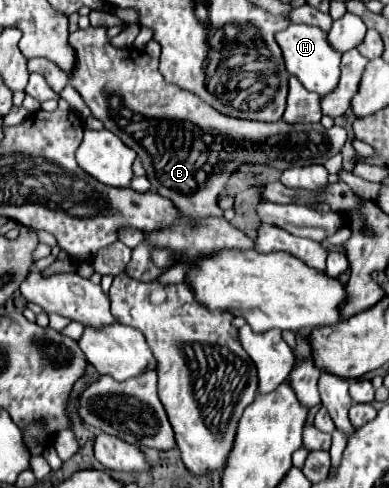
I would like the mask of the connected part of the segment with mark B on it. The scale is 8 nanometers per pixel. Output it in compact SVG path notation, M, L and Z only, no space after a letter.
M89 27L85 31L79 29L69 35L69 43L75 45L77 53L77 67L69 83L79 91L79 95L91 109L93 117L101 119L105 129L113 131L125 145L129 145L141 157L153 191L171 199L175 207L179 207L179 213L183 217L223 217L223 209L219 209L217 205L217 195L223 191L227 177L241 163L259 163L277 169L303 167L315 163L323 165L329 157L337 155L343 143L347 141L347 131L337 125L325 129L321 123L263 123L223 115L191 91L167 83L157 69L159 59L153 59L145 51L137 49L115 49L109 43L105 31L105 27Z

